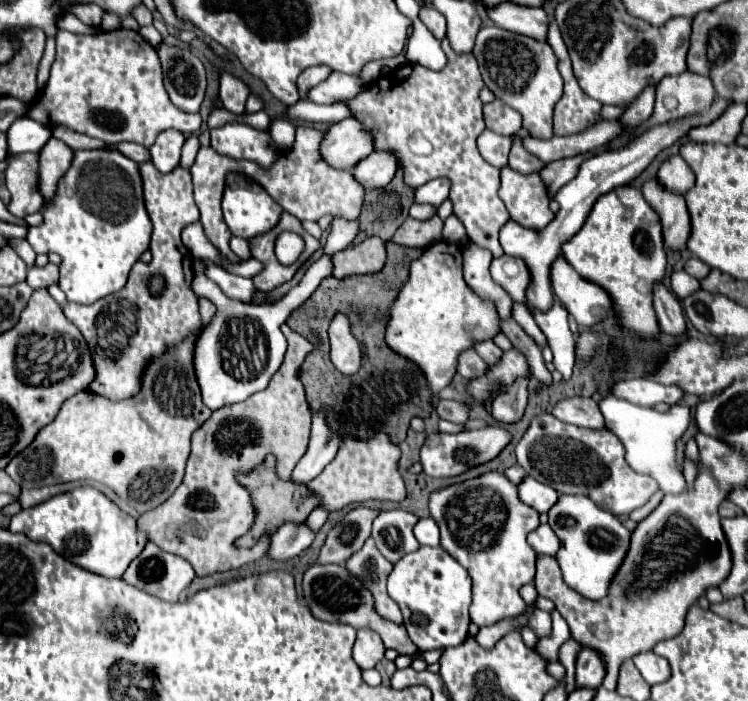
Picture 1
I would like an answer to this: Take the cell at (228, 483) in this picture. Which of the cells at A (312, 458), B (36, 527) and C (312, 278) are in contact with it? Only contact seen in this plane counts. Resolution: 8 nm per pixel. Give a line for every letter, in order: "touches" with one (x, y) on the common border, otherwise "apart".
A: touches (308, 440)
B: touches (141, 531)
C: touches (271, 376)

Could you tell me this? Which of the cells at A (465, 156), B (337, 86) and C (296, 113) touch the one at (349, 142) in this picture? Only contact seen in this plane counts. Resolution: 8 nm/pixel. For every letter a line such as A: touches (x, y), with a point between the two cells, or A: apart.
A: touches (366, 128)
B: apart
C: touches (337, 121)

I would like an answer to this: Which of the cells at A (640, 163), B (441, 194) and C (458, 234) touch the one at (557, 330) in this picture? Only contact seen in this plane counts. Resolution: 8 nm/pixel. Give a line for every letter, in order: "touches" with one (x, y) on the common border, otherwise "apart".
A: touches (547, 310)
B: apart
C: apart

